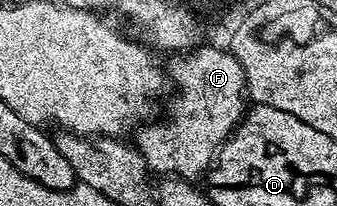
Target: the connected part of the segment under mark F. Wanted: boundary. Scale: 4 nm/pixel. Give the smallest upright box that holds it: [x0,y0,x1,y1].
[134,44,246,180]

